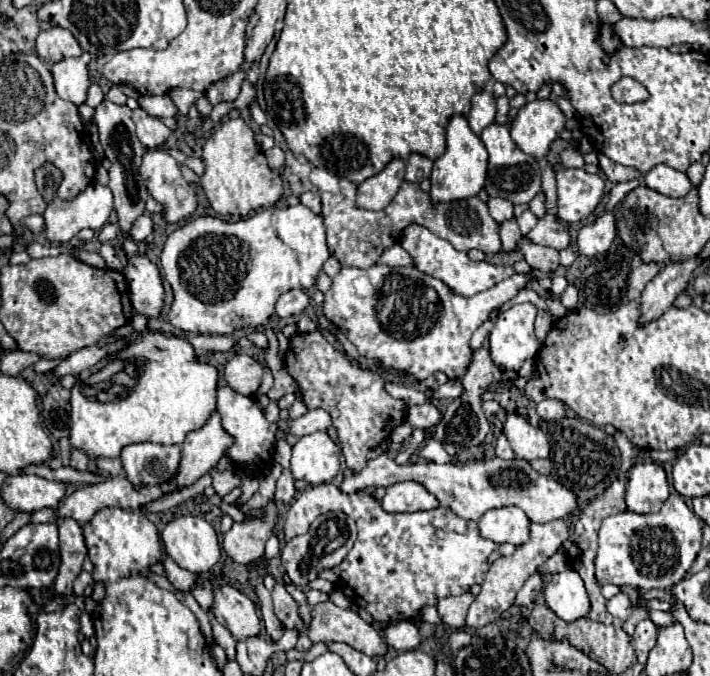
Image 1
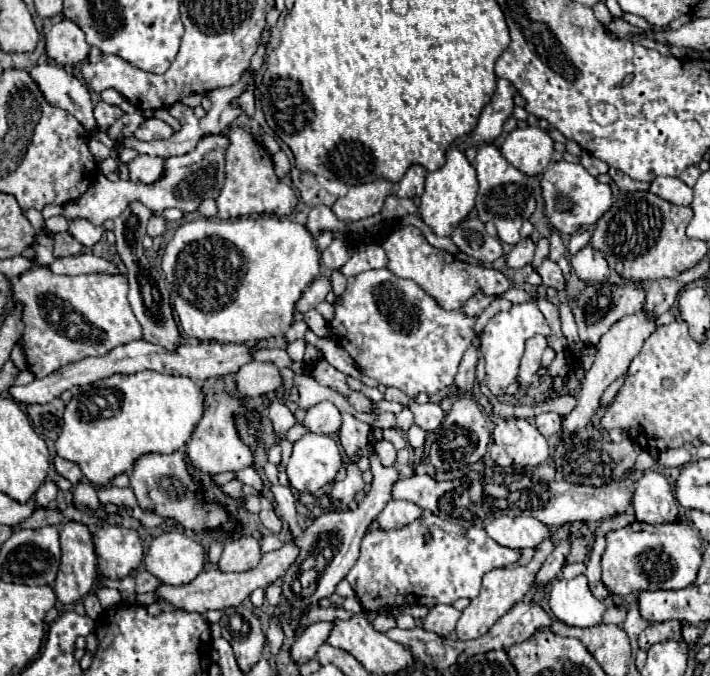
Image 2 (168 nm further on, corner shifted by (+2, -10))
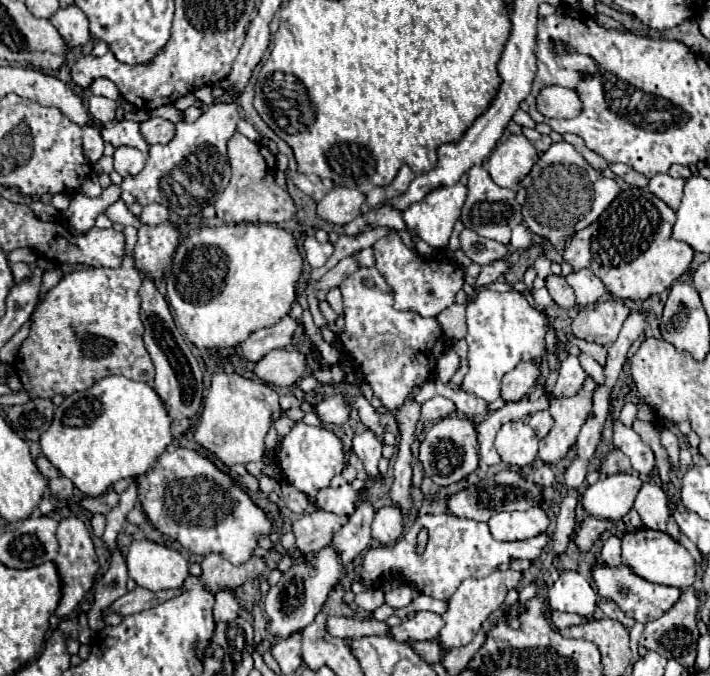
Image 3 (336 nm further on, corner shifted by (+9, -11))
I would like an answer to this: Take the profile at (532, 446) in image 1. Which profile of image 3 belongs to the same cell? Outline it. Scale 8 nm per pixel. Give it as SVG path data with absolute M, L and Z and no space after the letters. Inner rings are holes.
M507 422L495 436L495 448L501 460L515 468L525 468L537 458L537 436L529 424Z

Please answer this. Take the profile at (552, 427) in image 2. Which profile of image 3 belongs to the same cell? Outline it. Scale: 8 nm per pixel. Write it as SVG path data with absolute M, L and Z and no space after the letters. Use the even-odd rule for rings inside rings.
M545 410L545 412L533 414L531 420L529 420L529 424L531 424L531 428L535 430L535 434L537 434L539 438L545 438L547 432L551 430L551 426L553 426L553 418L551 418L551 414Z

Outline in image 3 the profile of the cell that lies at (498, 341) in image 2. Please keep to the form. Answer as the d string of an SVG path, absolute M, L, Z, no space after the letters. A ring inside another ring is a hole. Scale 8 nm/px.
M483 290L477 294L477 300L473 304L469 304L467 308L467 344L469 344L469 374L465 376L463 380L463 390L487 400L487 402L493 402L499 398L501 394L501 378L513 370L517 366L517 362L521 360L529 360L533 358L535 362L541 360L541 354L545 352L545 322L543 322L543 316L531 308L527 304L527 300L523 298L523 294L519 292L491 292L491 290Z

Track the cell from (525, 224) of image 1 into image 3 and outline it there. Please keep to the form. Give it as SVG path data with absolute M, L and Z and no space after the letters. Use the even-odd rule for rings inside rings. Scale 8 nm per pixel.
M519 224L517 228L513 228L513 236L511 236L511 246L515 250L525 250L531 246L531 232L527 230L527 226Z

